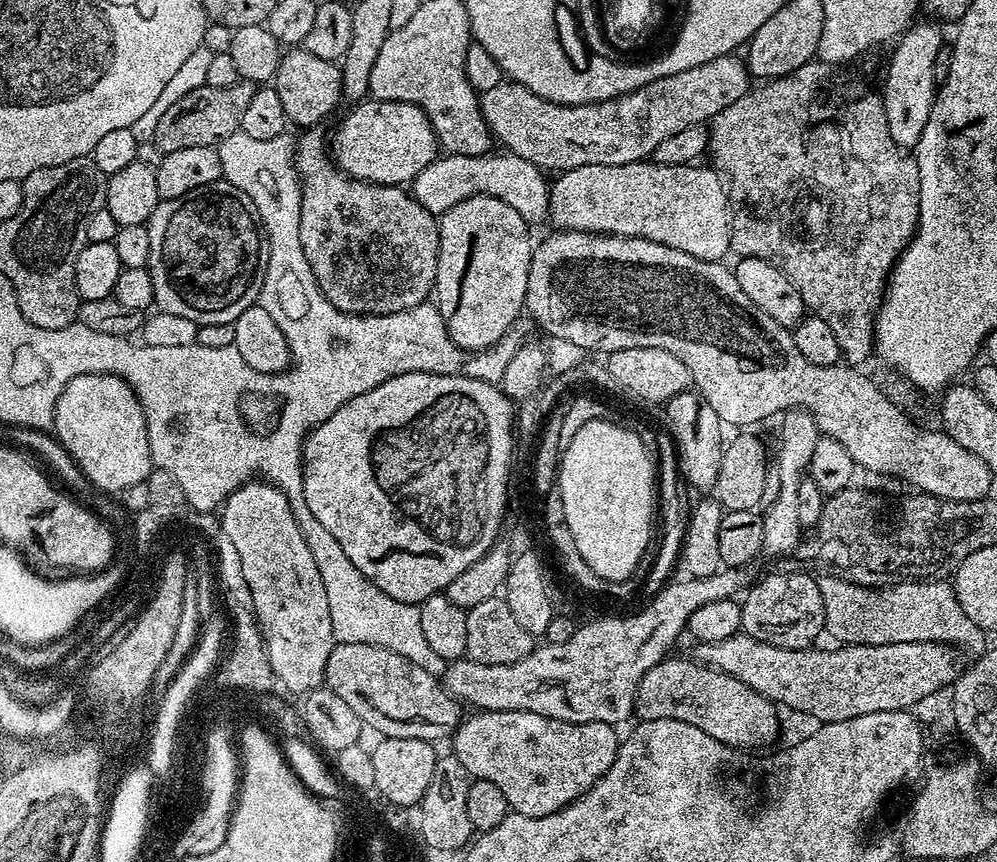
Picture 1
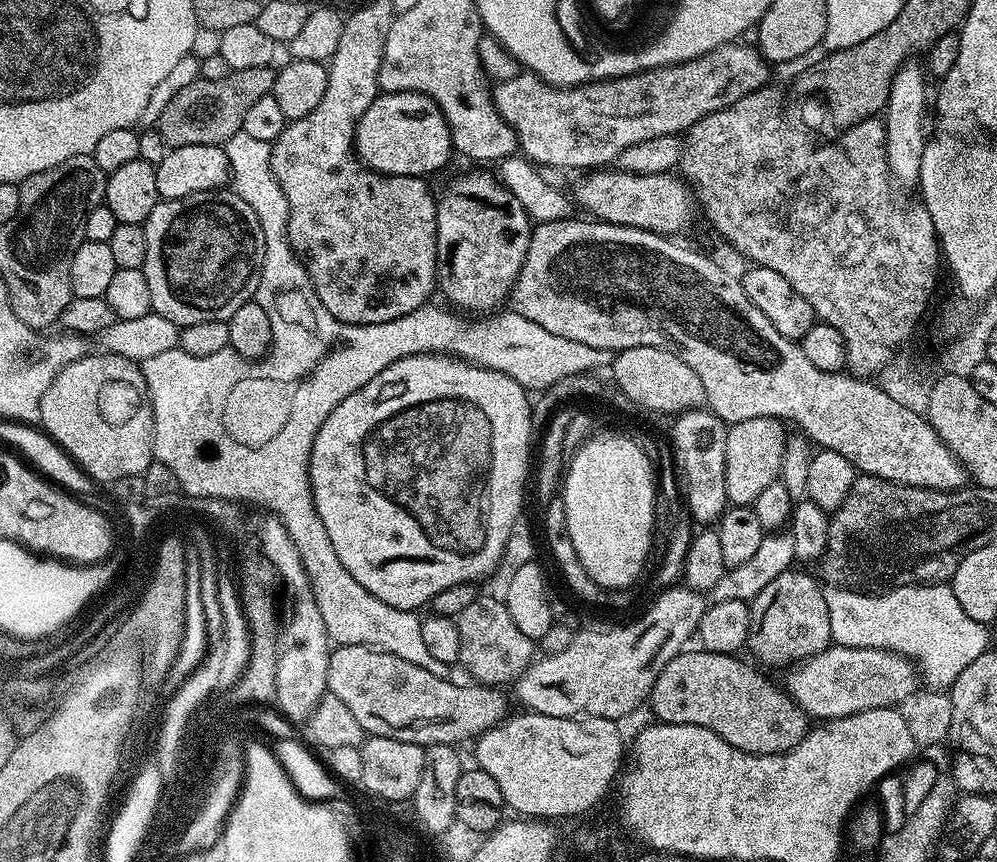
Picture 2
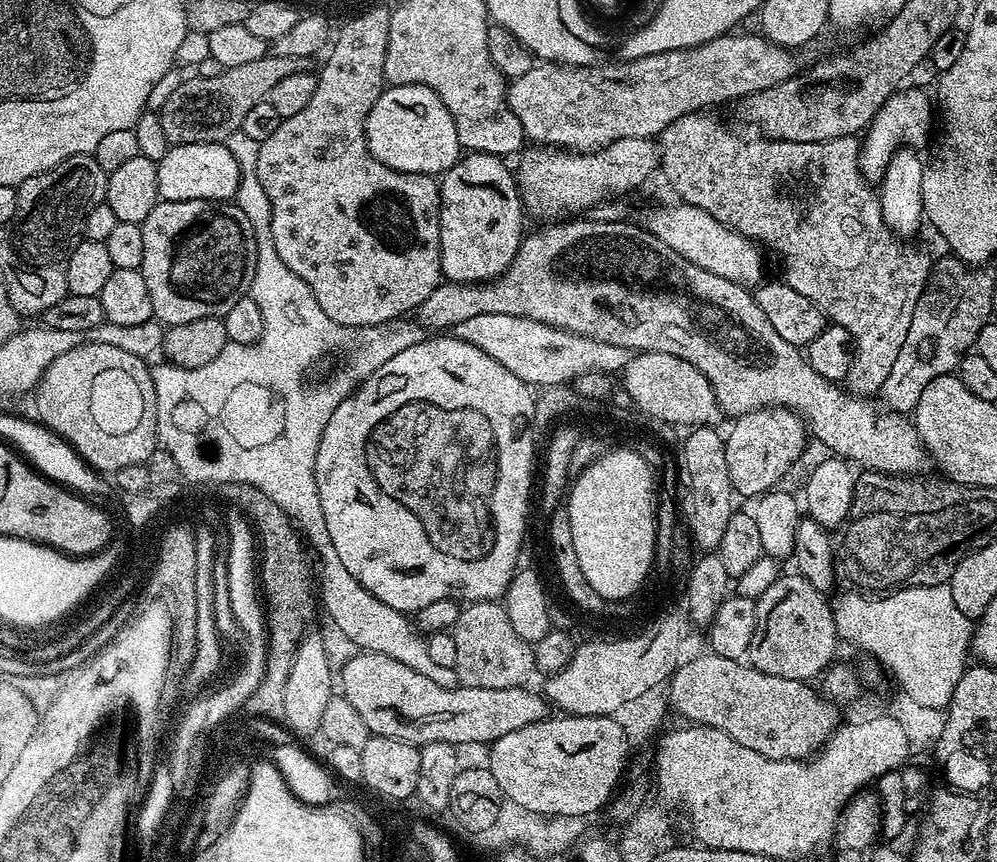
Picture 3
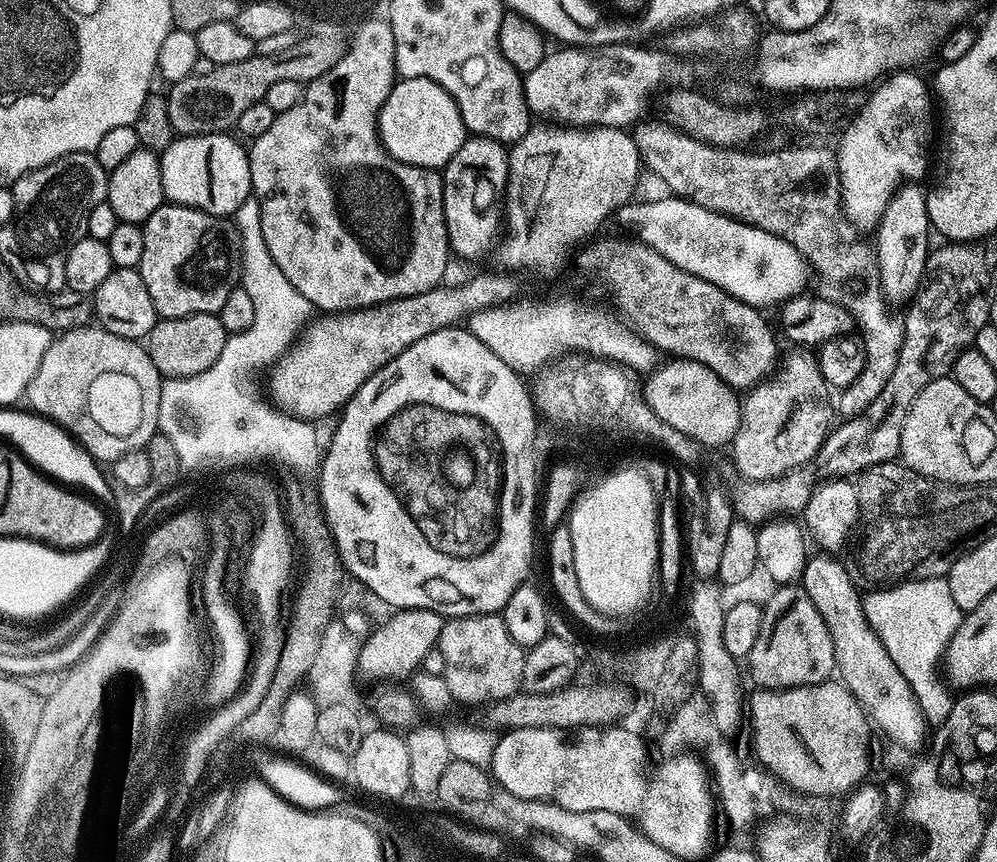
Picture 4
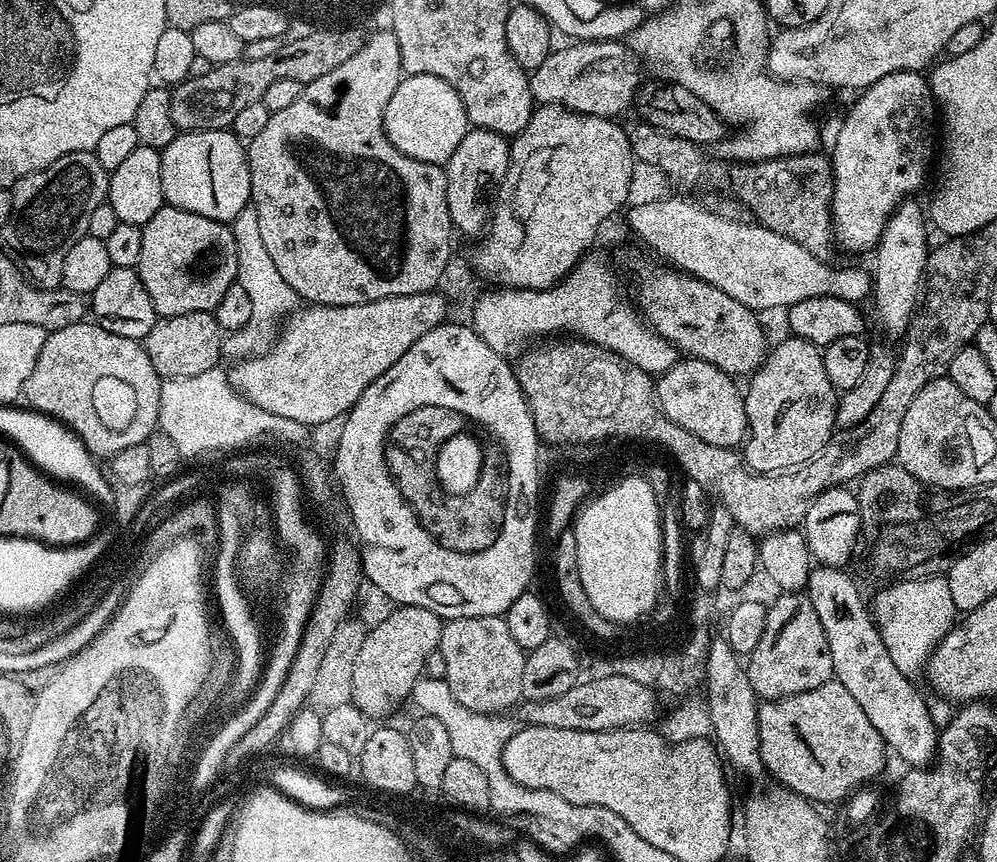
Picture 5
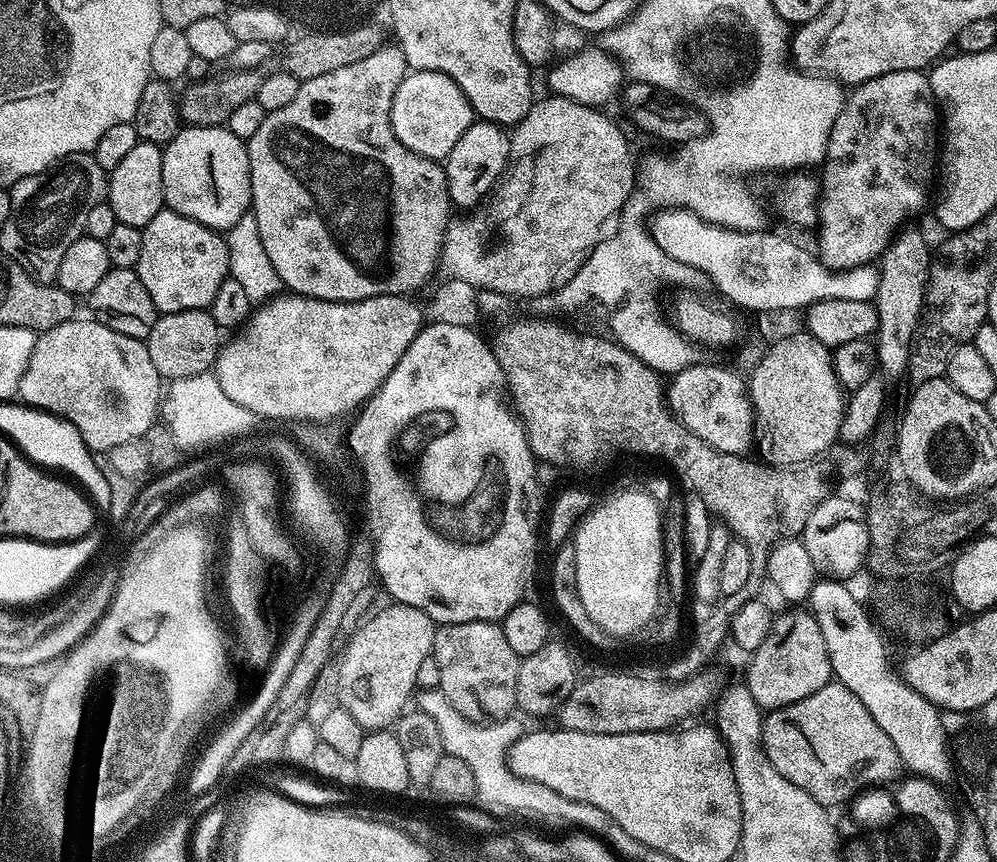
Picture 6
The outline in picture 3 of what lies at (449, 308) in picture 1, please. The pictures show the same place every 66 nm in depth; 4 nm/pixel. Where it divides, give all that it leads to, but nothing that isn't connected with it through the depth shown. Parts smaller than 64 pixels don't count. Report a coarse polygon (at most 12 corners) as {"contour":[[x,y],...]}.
{"contour":[[468,152],[439,177],[440,271],[487,282],[514,262],[513,169]]}

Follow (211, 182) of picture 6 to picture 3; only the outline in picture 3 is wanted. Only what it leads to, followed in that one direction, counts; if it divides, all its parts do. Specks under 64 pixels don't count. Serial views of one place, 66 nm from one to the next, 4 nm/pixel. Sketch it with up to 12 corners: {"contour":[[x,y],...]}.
{"contour":[[177,144],[156,165],[160,200],[228,202],[228,144]]}

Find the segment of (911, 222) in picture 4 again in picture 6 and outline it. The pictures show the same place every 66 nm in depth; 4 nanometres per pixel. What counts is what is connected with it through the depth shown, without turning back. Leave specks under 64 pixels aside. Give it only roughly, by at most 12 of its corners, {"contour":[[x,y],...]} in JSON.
{"contour":[[904,230],[879,261],[876,362],[909,371],[928,244]]}

